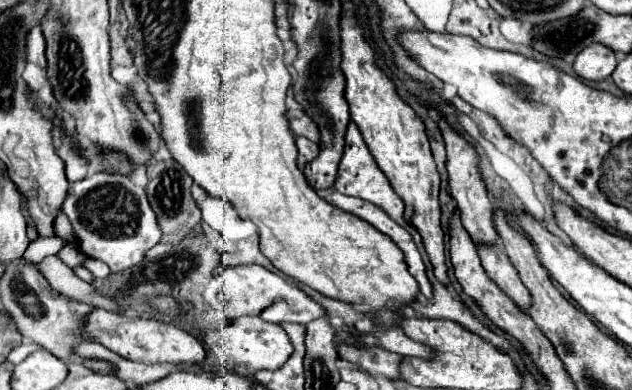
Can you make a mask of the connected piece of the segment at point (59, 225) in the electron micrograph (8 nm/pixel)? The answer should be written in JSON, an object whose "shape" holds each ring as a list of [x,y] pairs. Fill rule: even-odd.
{"shape":[[[62,212],[58,214],[58,218],[56,218],[56,222],[54,222],[54,230],[56,230],[56,236],[60,236],[64,242],[76,242],[74,230],[72,230],[66,214],[62,214]]]}

